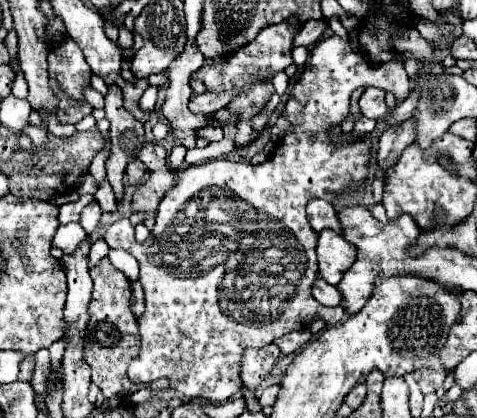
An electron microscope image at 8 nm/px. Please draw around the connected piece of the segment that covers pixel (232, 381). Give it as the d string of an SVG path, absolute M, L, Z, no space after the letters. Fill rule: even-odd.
M331 34L323 38L313 48L283 110L283 116L293 124L293 130L277 144L277 150L267 162L253 166L247 162L211 160L199 166L189 166L185 172L177 174L175 188L171 188L161 200L155 228L143 244L135 240L135 229L129 219L117 220L107 228L107 244L111 248L123 248L137 258L141 268L139 282L145 290L145 312L137 320L141 352L127 370L131 380L153 382L165 376L171 380L171 388L183 396L225 402L241 386L239 350L267 346L287 332L307 328L315 318L323 318L327 324L337 324L345 318L343 308L325 308L311 294L311 286L319 278L315 254L317 234L307 222L305 206L311 198L333 200L339 190L345 190L367 176L371 154L369 142L355 138L349 146L333 148L327 140L331 126L345 120L349 112L349 96L357 86L381 86L399 102L411 92L403 60L391 60L391 64L373 68L363 56L353 52L349 36ZM207 242L211 242L211 250L221 250L227 258L205 272Z

